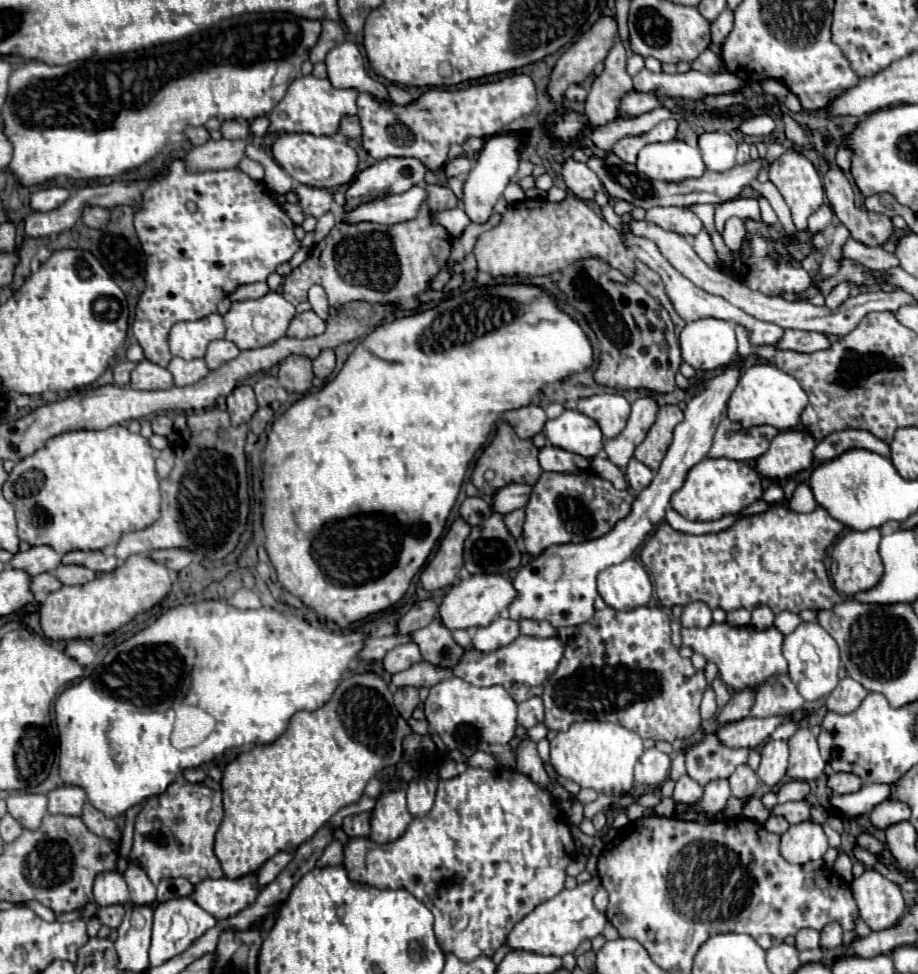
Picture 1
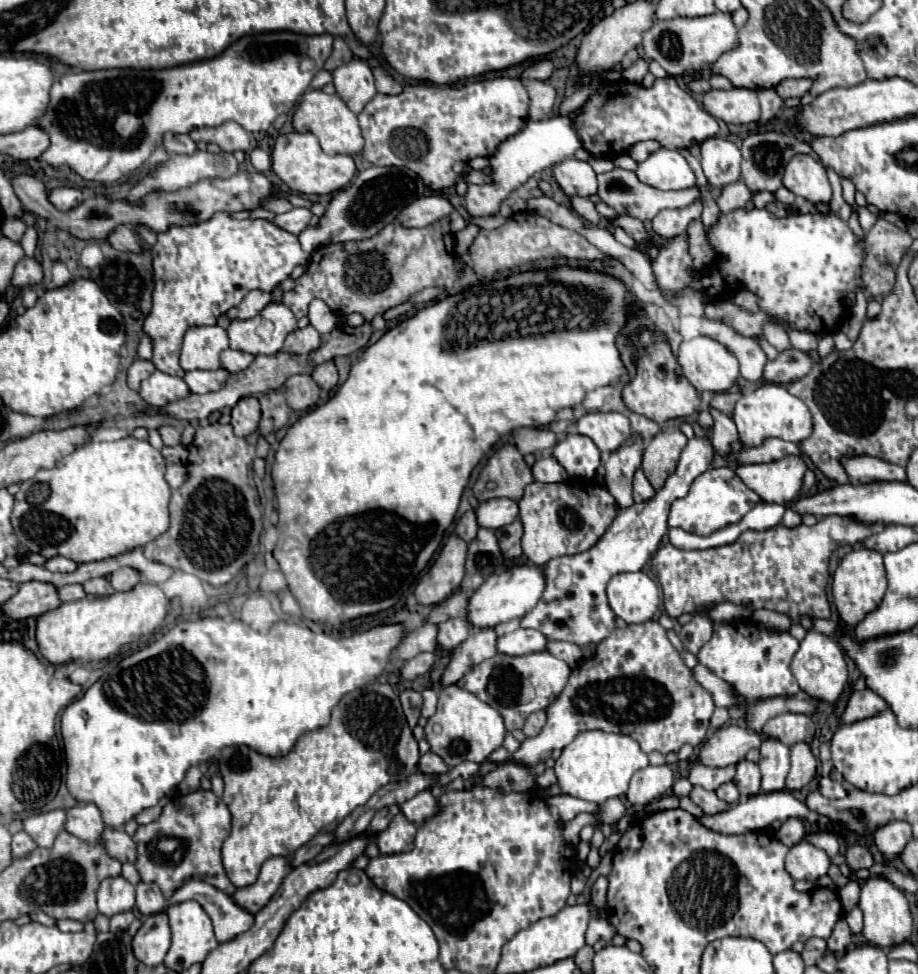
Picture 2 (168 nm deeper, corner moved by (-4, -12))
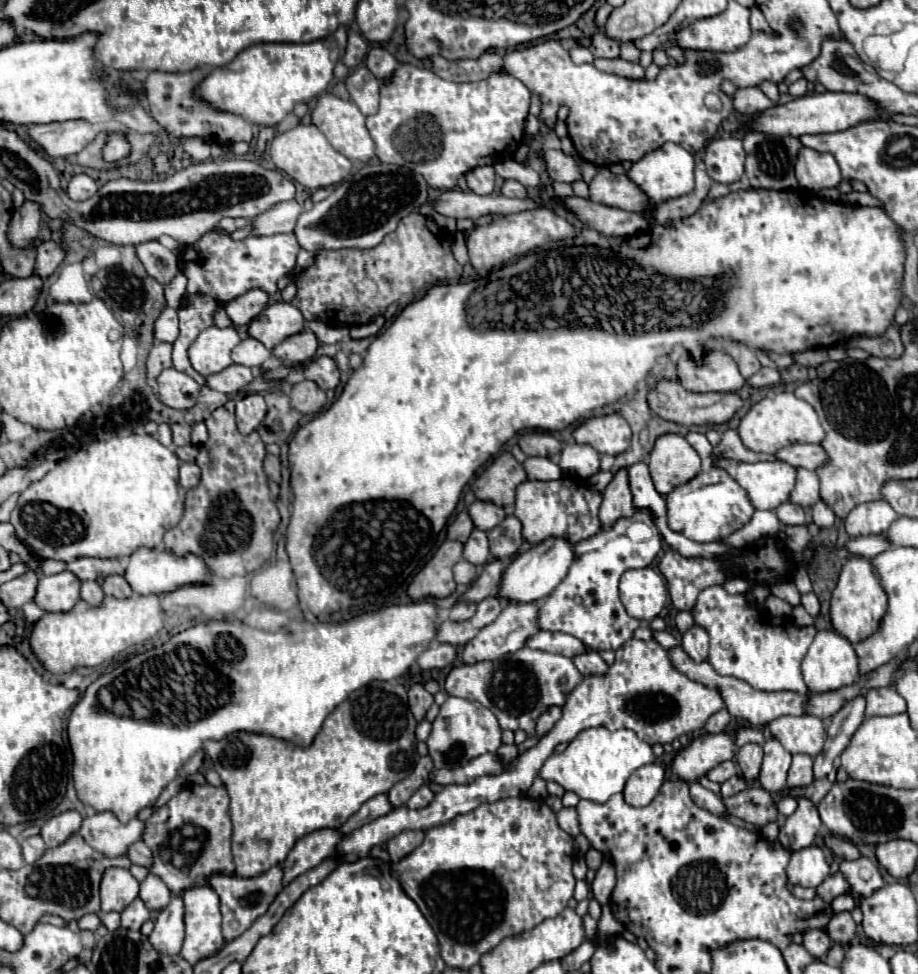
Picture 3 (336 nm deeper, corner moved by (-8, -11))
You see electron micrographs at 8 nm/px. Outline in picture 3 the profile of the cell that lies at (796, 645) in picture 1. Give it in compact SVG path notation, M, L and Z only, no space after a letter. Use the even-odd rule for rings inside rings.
M819 631L815 635L815 641L811 643L807 655L803 657L801 671L803 671L803 679L805 679L809 693L825 693L825 691L833 691L833 689L841 689L845 685L855 683L855 679L859 677L855 649L837 631Z

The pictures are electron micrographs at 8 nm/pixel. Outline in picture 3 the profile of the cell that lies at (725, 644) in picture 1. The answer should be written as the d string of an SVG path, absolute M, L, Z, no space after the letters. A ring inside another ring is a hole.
M713 585L701 591L697 605L691 613L695 617L695 625L703 627L711 637L707 661L719 675L743 679L759 691L807 691L799 665L809 645L813 643L813 637L817 633L815 627L795 627L795 623L789 617L771 617L767 611L751 605L745 595L729 595L721 585Z

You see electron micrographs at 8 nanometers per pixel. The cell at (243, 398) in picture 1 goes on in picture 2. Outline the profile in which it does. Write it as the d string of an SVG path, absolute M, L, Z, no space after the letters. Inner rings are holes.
M253 396L241 398L231 412L231 426L235 430L235 436L249 436L253 432L257 432L261 420L261 410L259 410L259 402Z

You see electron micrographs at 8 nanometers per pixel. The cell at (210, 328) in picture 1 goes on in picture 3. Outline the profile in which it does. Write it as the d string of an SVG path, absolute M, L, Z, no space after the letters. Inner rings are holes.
M209 327L199 333L199 337L189 347L189 361L197 373L203 377L211 373L219 373L225 367L229 367L231 361L231 349L239 343L239 335L235 327L219 329Z

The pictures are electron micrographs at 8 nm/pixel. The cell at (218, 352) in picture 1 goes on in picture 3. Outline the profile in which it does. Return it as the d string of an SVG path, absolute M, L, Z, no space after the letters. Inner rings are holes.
M245 339L231 351L233 363L239 363L239 365L245 365L251 369L259 369L269 357L271 357L271 351L265 349L263 343L255 341L255 339Z

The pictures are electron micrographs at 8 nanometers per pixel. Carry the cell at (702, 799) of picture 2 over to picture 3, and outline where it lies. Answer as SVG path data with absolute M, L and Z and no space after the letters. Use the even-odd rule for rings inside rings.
M749 787L737 795L723 797L723 803L729 815L739 817L755 827L763 827L769 821L777 821L779 817L771 793L763 791L761 787Z

